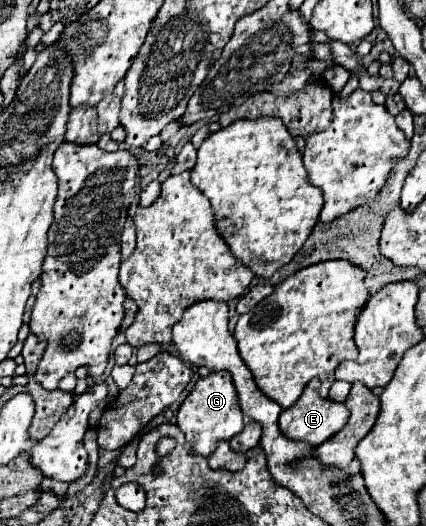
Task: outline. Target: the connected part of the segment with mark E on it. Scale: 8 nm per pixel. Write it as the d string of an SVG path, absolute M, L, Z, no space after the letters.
M313 380L305 386L301 398L291 406L291 408L285 408L279 416L279 428L281 432L287 436L287 438L293 438L293 440L303 440L303 442L311 442L315 446L319 446L321 442L329 440L331 436L335 436L349 420L349 410L345 404L337 404L329 398L321 398L319 396L319 386L321 382L319 380Z

